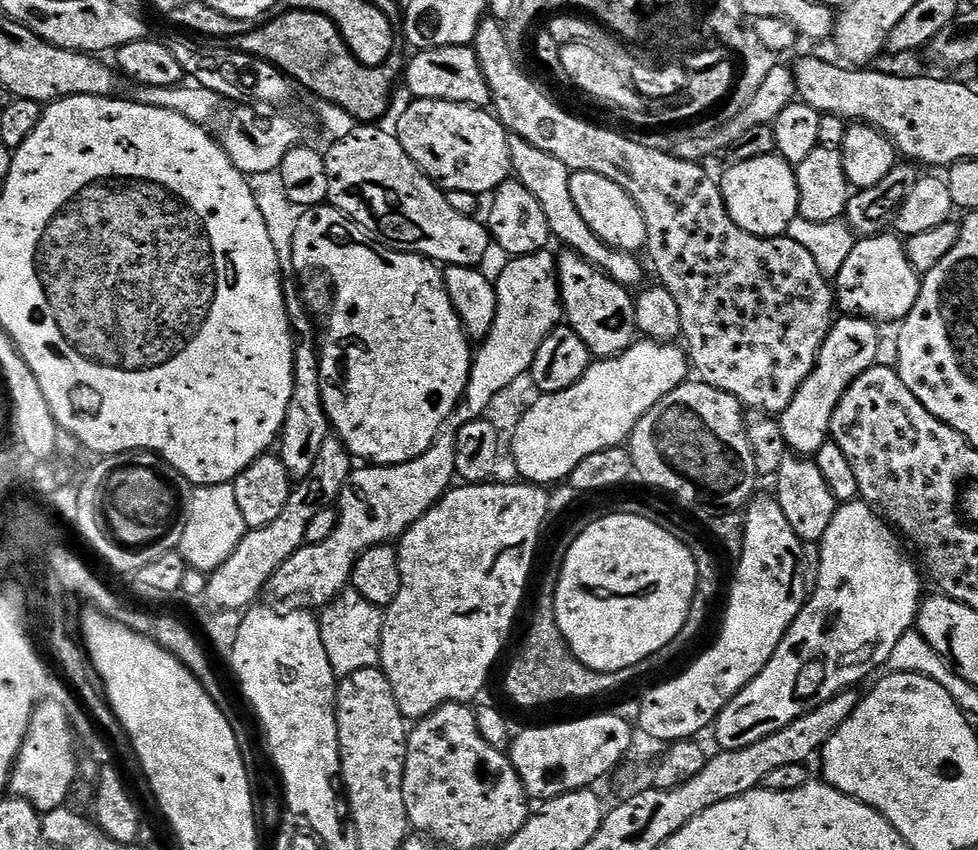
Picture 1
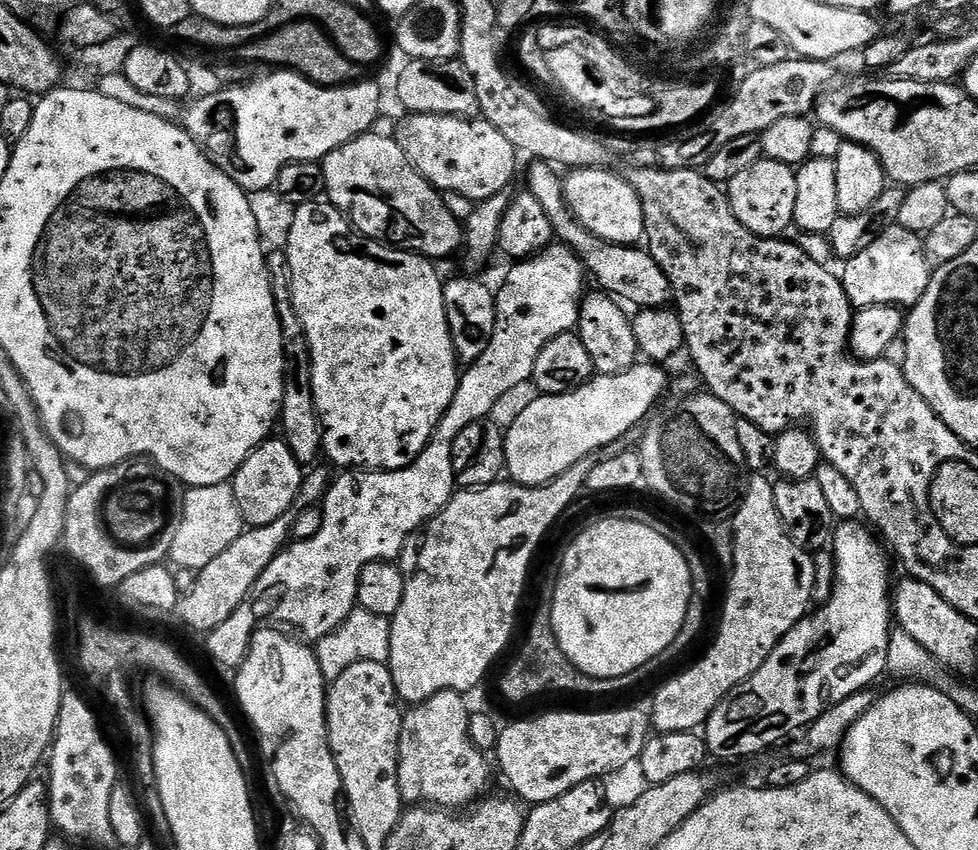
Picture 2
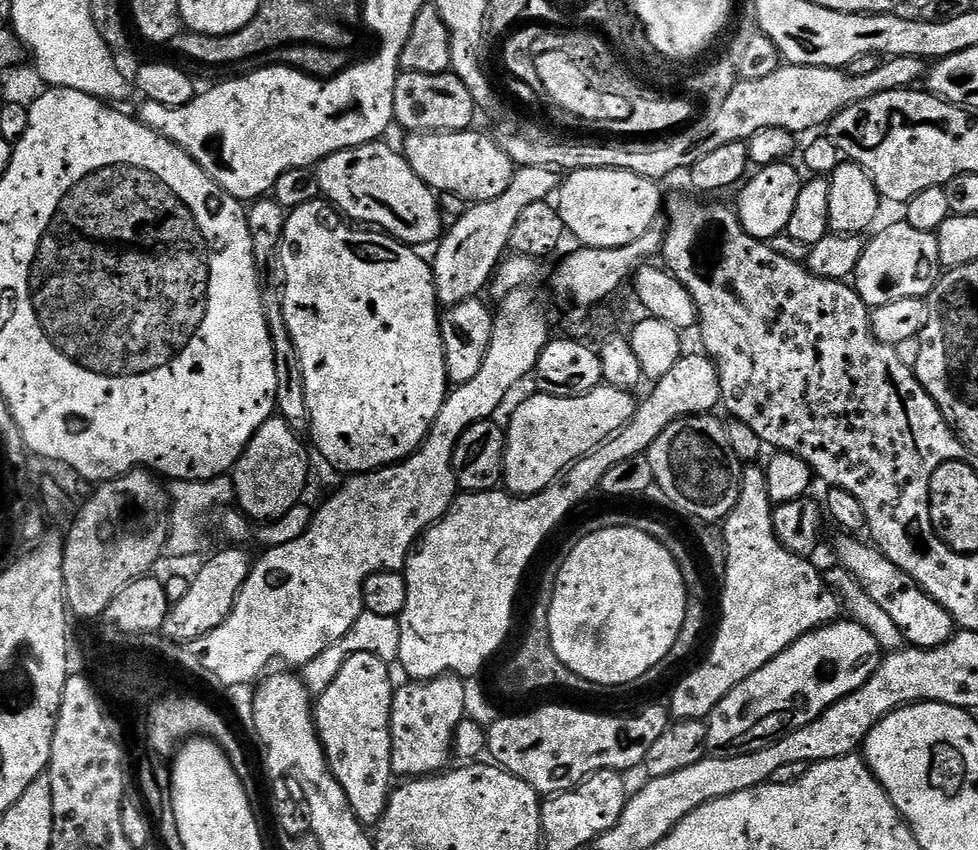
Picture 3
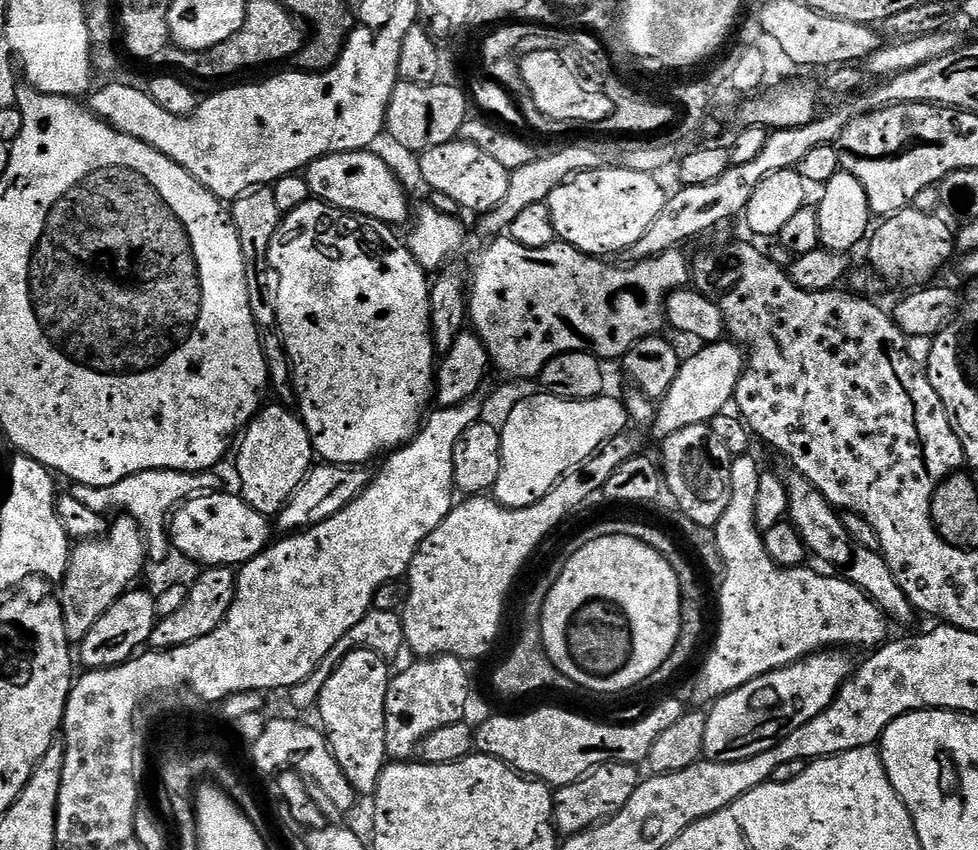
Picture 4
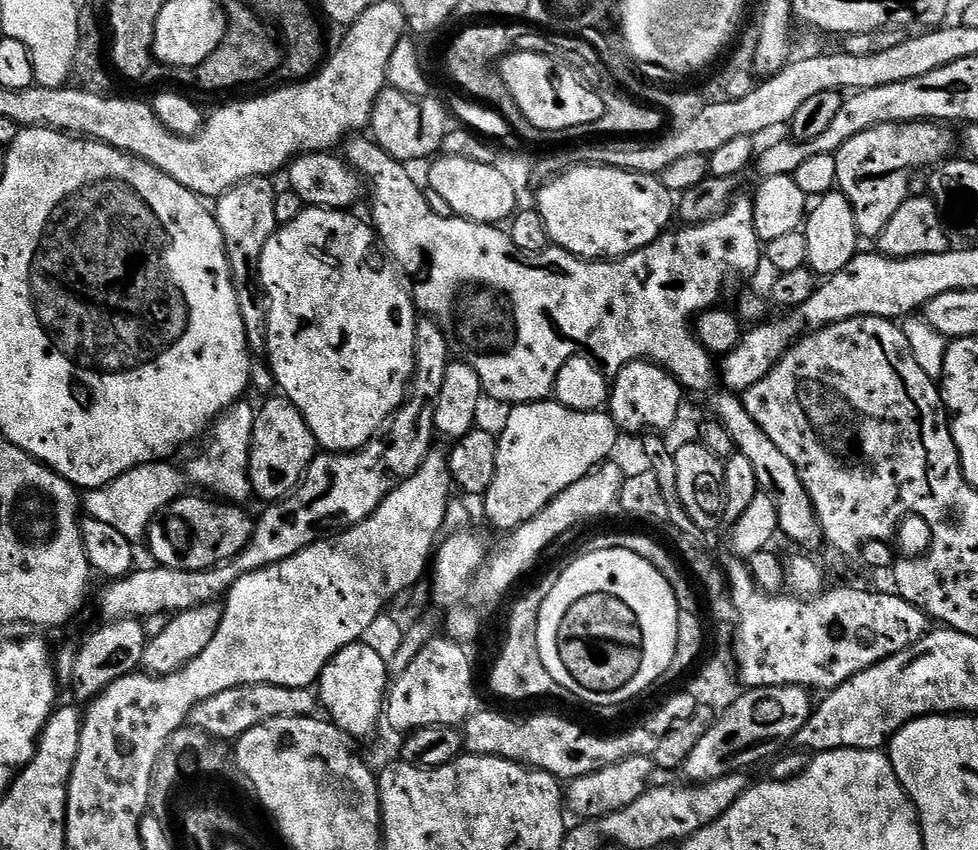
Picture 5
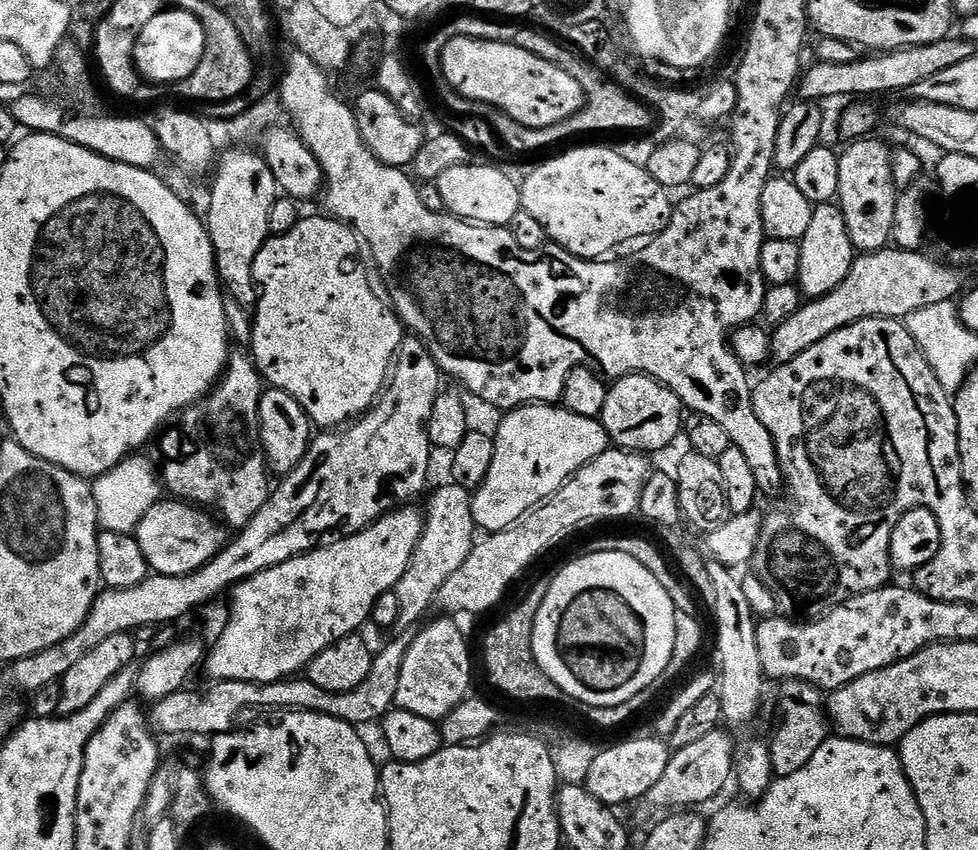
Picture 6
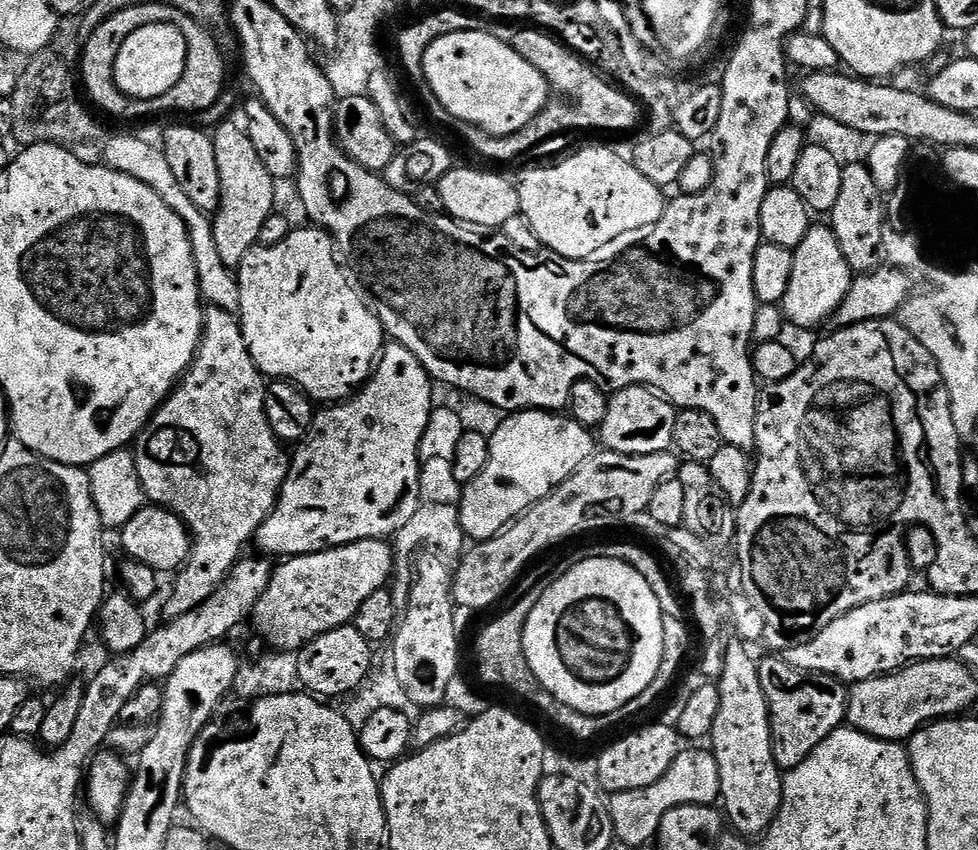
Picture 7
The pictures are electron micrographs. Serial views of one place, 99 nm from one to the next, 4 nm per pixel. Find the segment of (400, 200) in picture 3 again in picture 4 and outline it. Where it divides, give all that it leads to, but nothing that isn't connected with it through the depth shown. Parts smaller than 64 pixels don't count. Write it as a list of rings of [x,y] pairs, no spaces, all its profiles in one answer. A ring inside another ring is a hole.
[[[365,150],[362,152],[335,152],[329,156],[323,156],[309,164],[306,169],[309,193],[315,199],[323,200],[324,203],[334,208],[341,208],[344,212],[355,212],[357,216],[369,216],[380,220],[383,224],[397,226],[407,225],[410,220],[410,208],[408,212],[408,196],[400,185],[398,177],[392,173],[392,168],[380,156],[375,156],[375,151]]]

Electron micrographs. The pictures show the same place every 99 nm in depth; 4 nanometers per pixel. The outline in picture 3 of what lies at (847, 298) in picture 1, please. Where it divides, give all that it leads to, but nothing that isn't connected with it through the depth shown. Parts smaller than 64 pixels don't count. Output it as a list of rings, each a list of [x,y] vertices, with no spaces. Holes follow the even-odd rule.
[[[905,222],[888,224],[864,246],[854,273],[856,293],[869,309],[902,302],[902,298],[927,298],[941,275],[938,238],[935,232],[916,230]]]

